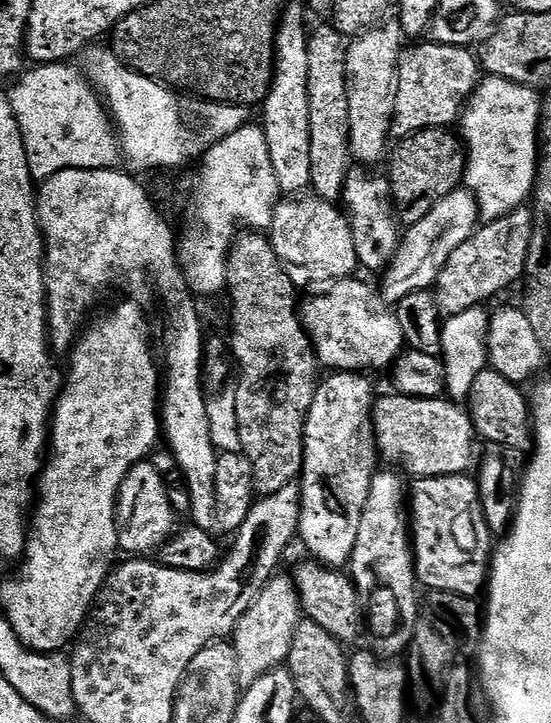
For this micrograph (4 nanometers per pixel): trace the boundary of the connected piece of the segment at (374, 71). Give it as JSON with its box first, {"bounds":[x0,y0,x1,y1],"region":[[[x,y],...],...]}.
{"bounds":[344,23,402,164],"region":[[[390,23],[364,32],[361,38],[353,39],[349,43],[352,45],[348,44],[346,48],[344,68],[348,82],[350,156],[353,161],[361,160],[364,164],[383,161],[390,148],[389,132],[398,91],[397,64],[402,51],[400,25]]]}

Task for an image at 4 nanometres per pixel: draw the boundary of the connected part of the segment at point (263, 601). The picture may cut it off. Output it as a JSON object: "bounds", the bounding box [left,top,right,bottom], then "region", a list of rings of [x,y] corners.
{"bounds":[232,576,301,689],"region":[[[273,576],[239,619],[232,635],[241,689],[249,689],[259,677],[287,661],[293,634],[301,619],[301,602],[293,577]]]}

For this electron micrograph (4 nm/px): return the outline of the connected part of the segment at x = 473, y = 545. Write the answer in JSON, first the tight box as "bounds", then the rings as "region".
{"bounds":[410,475,494,597],"region":[[[471,475],[463,476],[425,476],[415,481],[416,489],[410,492],[410,528],[414,533],[414,555],[416,578],[421,585],[425,584],[425,589],[434,591],[449,591],[450,594],[458,594],[468,597],[479,597],[479,592],[485,591],[486,585],[490,580],[490,561],[494,556],[494,537],[487,526],[487,520],[484,517],[483,504],[480,501],[480,490],[477,481]]]}

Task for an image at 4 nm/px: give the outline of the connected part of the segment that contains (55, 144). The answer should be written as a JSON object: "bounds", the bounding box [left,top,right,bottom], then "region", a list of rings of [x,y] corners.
{"bounds":[8,62,122,182],"region":[[[61,62],[33,67],[33,72],[25,71],[8,92],[12,113],[16,116],[24,139],[24,153],[32,171],[33,181],[36,182],[49,180],[51,176],[67,168],[115,169],[119,165],[116,163],[120,160],[120,152],[122,156],[122,144],[109,109],[99,91],[86,79],[85,73],[79,67],[76,69],[71,68],[72,66],[71,63]]]}

